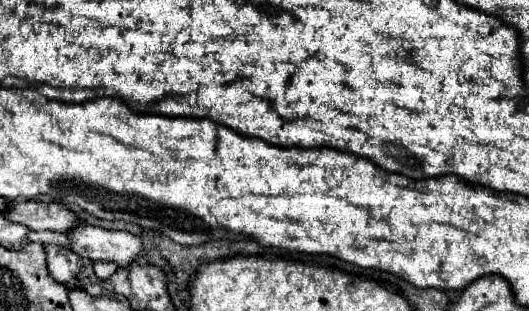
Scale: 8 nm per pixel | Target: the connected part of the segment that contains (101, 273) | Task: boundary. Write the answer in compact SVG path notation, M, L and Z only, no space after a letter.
M92 261L92 267L98 277L110 277L118 269L114 261Z

